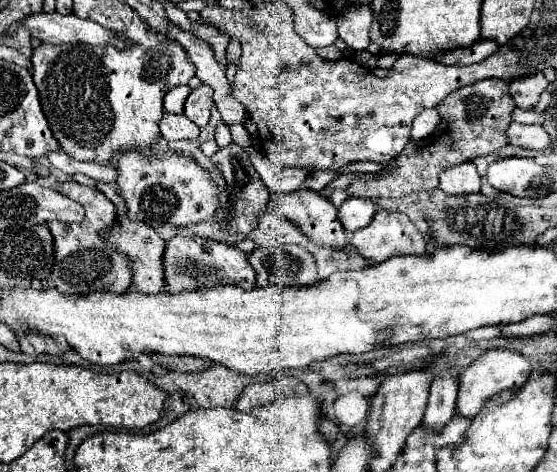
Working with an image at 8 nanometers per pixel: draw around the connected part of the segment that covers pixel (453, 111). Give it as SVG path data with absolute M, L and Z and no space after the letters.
M481 80L481 82L475 82L471 86L463 86L461 90L455 90L451 92L443 102L441 106L437 106L439 114L441 116L441 122L437 126L437 130L425 138L425 140L409 140L409 144L405 146L405 150L391 162L383 164L383 170L377 172L377 174L365 174L361 176L359 180L355 180L353 184L349 184L347 192L349 196L365 196L365 198L401 198L401 196L407 196L407 194L413 194L413 192L419 192L419 190L433 190L439 186L439 174L451 166L457 166L457 164L463 164L463 162L469 162L477 156L483 156L483 154L493 154L497 150L501 150L505 144L507 144L507 126L511 122L511 112L515 108L515 100L511 98L509 94L509 84L507 82L501 82L501 80Z

